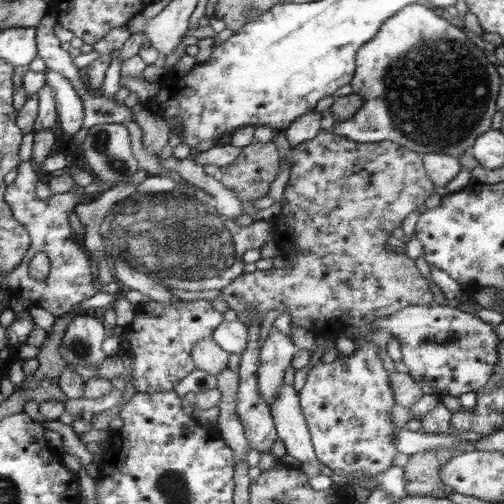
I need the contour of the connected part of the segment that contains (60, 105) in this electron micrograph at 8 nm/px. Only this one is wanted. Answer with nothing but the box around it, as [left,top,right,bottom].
[46,68,83,135]

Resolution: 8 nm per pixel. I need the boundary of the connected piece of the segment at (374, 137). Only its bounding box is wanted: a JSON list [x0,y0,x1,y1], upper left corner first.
[332,1,502,158]

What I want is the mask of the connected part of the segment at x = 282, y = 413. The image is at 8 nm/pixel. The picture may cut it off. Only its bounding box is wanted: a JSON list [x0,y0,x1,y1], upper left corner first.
[270,384,323,478]

